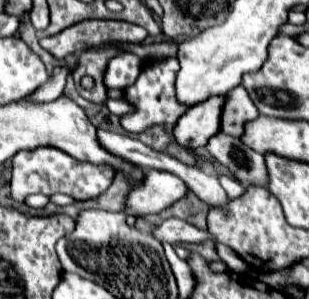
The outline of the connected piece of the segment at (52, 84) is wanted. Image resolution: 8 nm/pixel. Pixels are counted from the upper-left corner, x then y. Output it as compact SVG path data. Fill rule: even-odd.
M55 68L53 78L49 78L37 92L33 92L31 96L27 96L25 100L37 100L41 104L45 102L53 102L63 94L63 86L65 86L65 78L73 68Z

